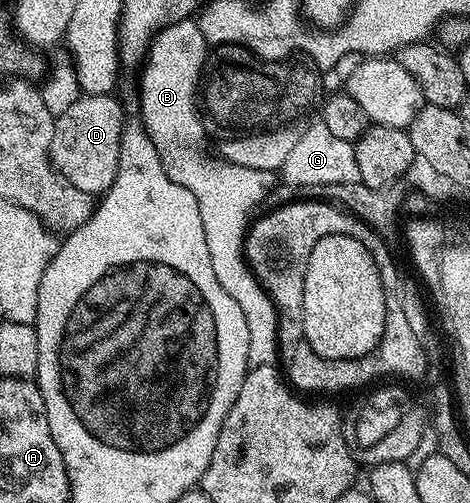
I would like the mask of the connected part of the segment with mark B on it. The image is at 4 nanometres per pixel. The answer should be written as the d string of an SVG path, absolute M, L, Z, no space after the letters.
M193 18L180 21L176 25L168 25L162 30L162 34L150 44L144 66L141 68L143 71L140 122L145 127L148 137L152 137L152 145L156 145L160 153L160 161L164 165L166 176L176 181L176 185L184 185L184 189L188 189L188 193L192 193L192 197L196 197L200 205L200 221L204 221L204 237L208 241L208 257L212 257L212 269L216 272L216 281L220 281L220 285L230 294L232 301L240 305L240 313L244 313L244 321L248 321L248 333L252 333L252 355L264 357L274 365L280 359L277 310L246 262L245 249L246 233L252 222L252 213L257 212L260 201L264 201L271 187L275 186L276 175L273 171L248 169L244 165L229 162L222 157L217 159L216 156L202 151L206 147L206 141L208 142L208 134L200 118L200 107L196 102L196 96L200 91L200 80L203 78L202 66L206 63L206 50L208 44Z

